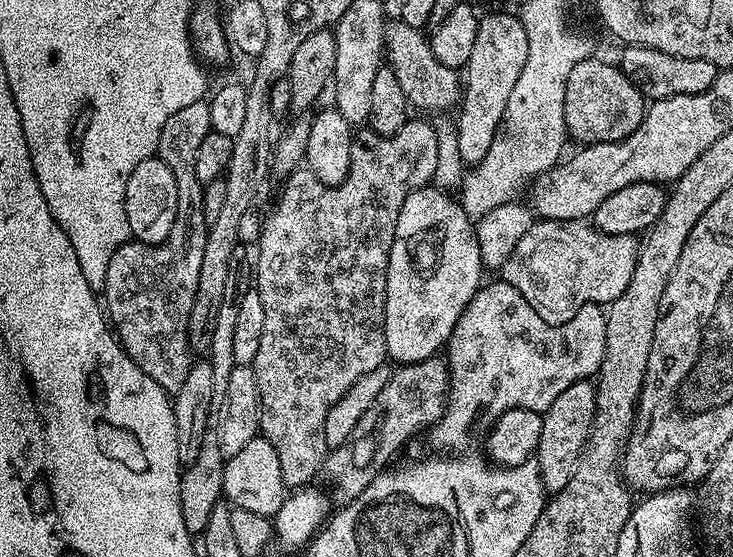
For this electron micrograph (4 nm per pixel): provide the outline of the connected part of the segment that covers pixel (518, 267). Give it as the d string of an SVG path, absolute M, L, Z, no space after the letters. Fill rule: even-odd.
M542 218L533 221L498 274L503 283L522 294L542 322L560 326L582 306L606 306L626 290L639 245L636 236L602 234L585 221Z

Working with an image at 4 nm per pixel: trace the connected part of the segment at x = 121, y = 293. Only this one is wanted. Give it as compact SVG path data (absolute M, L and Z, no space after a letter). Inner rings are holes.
M207 99L185 106L183 110L166 118L166 126L162 126L160 135L158 155L167 162L170 170L174 170L174 182L178 182L178 214L174 218L174 226L161 244L123 244L114 258L110 258L110 270L106 272L106 282L102 289L103 303L120 343L132 355L138 367L150 374L150 378L154 378L154 382L158 382L158 386L162 386L169 394L182 389L194 363L193 353L188 347L188 323L190 312L194 310L194 294L198 294L198 274L202 271L202 254L206 251L206 234L210 223L204 213L204 185L198 182L194 164L198 158L198 146L202 146L202 138L206 138L210 131L212 123Z

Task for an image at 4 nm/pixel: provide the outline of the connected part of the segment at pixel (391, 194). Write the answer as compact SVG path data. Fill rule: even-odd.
M410 118L402 126L402 130L398 130L392 136L383 136L377 132L373 132L371 128L364 126L353 135L352 145L350 146L350 174L346 174L346 178L338 186L326 186L322 182L318 182L318 178L314 178L314 174L308 171L307 167L301 166L295 172L283 177L280 188L280 197L276 200L276 205L272 208L269 216L265 215L262 220L260 230L260 239L258 241L258 249L260 253L256 256L256 284L254 290L258 294L258 298L262 298L262 310L266 310L265 322L262 325L262 343L258 346L258 358L254 358L254 362L250 367L254 370L256 381L258 382L258 390L260 391L260 430L265 440L270 442L270 446L274 446L274 450L278 450L278 463L282 466L282 482L285 489L299 490L305 486L311 485L315 476L321 475L324 467L324 458L328 455L330 449L326 442L326 434L324 427L326 426L326 414L330 410L330 406L334 406L334 402L338 402L338 398L342 398L342 394L346 394L346 390L350 390L350 386L354 386L354 382L358 382L358 378L362 378L366 374L370 374L370 370L378 370L385 367L388 351L386 350L386 334L384 333L384 291L386 290L386 274L388 273L388 263L390 262L390 246L394 242L394 226L398 226L398 210L402 210L402 202L406 202L409 192L418 190L419 188L429 187L433 183L435 167L438 166L438 138L436 137L437 129L431 124L428 125L424 120L416 120Z

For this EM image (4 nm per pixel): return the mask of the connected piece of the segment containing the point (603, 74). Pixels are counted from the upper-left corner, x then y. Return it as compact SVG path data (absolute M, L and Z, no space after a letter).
M589 58L578 62L566 80L566 126L577 145L605 144L624 140L644 121L646 97L615 63Z

